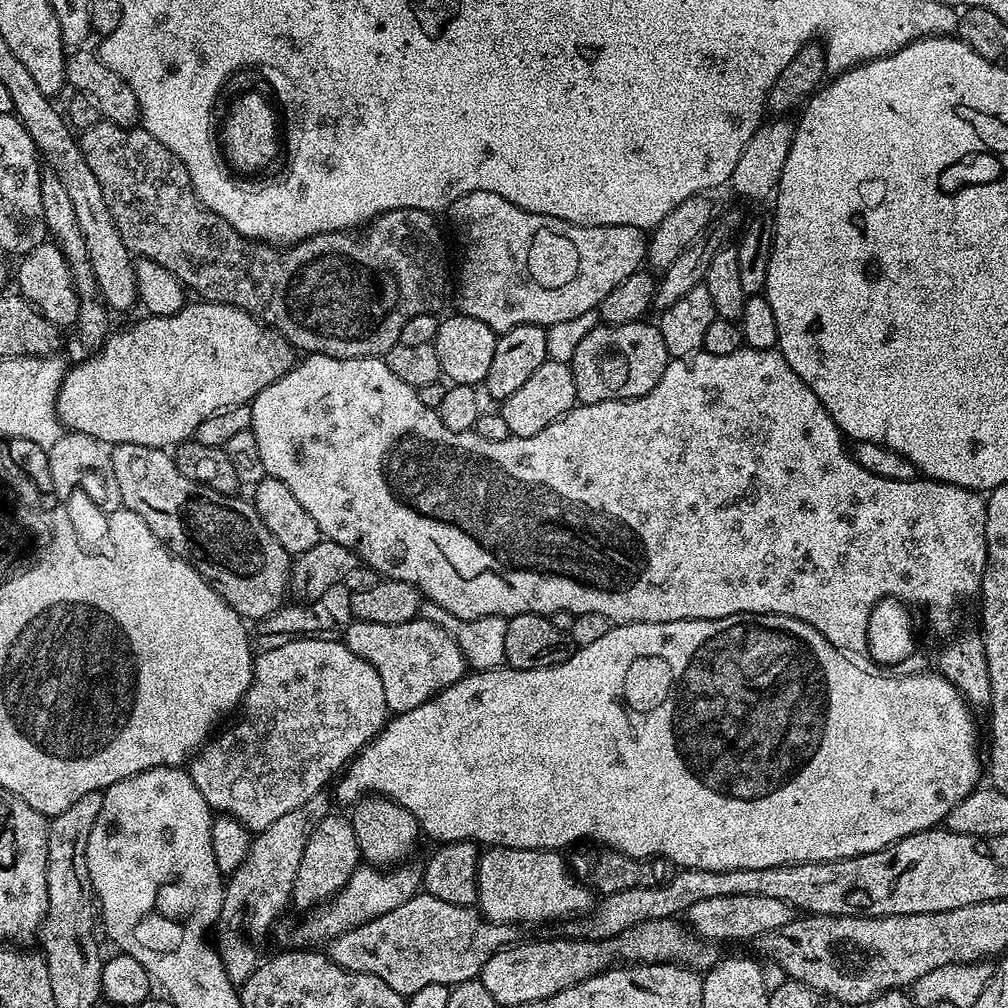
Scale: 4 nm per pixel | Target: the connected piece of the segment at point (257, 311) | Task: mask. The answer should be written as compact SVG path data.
M101 119L100 123L83 129L79 133L78 139L80 149L90 166L90 170L94 170L94 178L98 178L98 186L102 186L102 194L106 194L106 206L110 206L110 214L118 226L118 234L133 257L158 262L158 266L166 266L166 270L170 270L170 274L174 274L184 283L185 289L192 291L193 288L200 295L197 297L201 301L209 304L232 304L235 308L248 312L255 320L273 328L282 338L286 338L292 343L293 348L301 353L333 356L343 360L366 358L367 356L382 358L393 346L400 343L402 326L406 326L406 322L410 322L410 318L418 318L418 314L426 314L427 312L439 313L439 308L444 304L444 295L447 292L449 295L448 256L444 253L443 246L440 245L440 228L436 225L437 217L426 210L399 208L374 217L360 231L323 232L287 246L265 244L263 240L251 240L242 234L238 234L238 230L234 230L234 226L230 226L230 222L226 222L218 214L214 214L210 209L205 208L196 199L194 186L190 182L190 174L186 170L186 166L170 149L162 146L162 142L158 142L158 138L154 138L154 134L150 134L143 126L123 128L118 124L113 124L110 120Z

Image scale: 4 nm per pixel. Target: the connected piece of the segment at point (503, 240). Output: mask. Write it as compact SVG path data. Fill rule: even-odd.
M478 190L458 198L446 212L447 215L452 215L453 226L464 235L464 257L460 260L460 281L457 284L455 281L454 284L456 304L460 307L457 308L459 315L478 318L478 322L486 322L486 326L490 326L490 330L494 330L497 334L510 330L514 326L523 324L551 326L558 322L570 322L570 318L578 318L587 312L596 312L602 298L606 298L606 294L610 294L610 290L614 290L614 286L618 286L618 282L626 282L626 278L630 278L630 274L641 271L648 254L648 236L634 226L590 226L587 228L581 224L566 222L562 218L527 212L514 206L514 202L506 202L506 198L502 198L498 194L490 194L486 190Z

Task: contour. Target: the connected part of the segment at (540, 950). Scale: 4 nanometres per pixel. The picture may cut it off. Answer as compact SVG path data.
M679 919L651 920L623 928L614 938L605 940L582 940L559 938L560 940L532 940L529 944L517 942L506 948L499 948L482 966L479 979L498 1006L522 1002L534 1002L550 998L586 978L596 976L608 968L617 967L618 962L630 964L681 964L683 968L695 968L704 974L721 960L721 945L703 940Z

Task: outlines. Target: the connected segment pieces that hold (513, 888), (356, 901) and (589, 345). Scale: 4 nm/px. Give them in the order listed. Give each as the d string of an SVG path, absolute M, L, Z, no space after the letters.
M492 846L480 857L480 865L476 874L478 886L478 908L485 920L492 924L544 924L547 920L563 922L575 918L588 911L594 903L594 896L587 887L583 888L568 873L559 851L535 848L526 850L523 846Z
M401 863L399 866L389 867L387 870L375 866L361 866L354 870L352 877L342 886L342 890L325 902L309 911L305 920L296 924L292 932L293 945L296 946L324 946L331 937L341 936L351 928L357 928L367 920L378 918L382 914L390 914L397 906L402 906L411 896L417 895L422 888L422 872L419 867Z
M643 319L625 324L600 322L582 338L582 342L578 342L570 367L579 403L633 400L635 396L644 396L658 386L658 378L662 378L670 357L659 327L655 323L644 323Z

